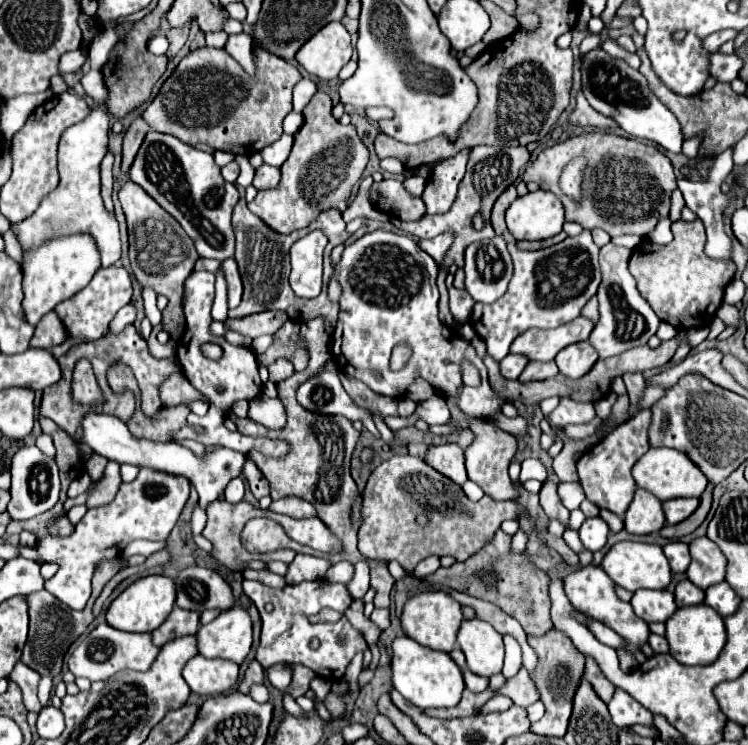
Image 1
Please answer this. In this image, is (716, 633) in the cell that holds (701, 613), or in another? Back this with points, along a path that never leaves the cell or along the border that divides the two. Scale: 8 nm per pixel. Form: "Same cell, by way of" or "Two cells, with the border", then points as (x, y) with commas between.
Same cell, by way of (706, 626)

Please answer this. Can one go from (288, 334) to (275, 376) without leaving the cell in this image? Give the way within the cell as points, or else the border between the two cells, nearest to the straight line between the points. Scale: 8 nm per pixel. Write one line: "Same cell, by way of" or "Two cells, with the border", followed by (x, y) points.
Two cells, with the border (268, 367), (270, 366), (270, 364), (277, 362), (278, 359), (284, 358), (288, 362), (291, 362), (293, 364), (295, 371)

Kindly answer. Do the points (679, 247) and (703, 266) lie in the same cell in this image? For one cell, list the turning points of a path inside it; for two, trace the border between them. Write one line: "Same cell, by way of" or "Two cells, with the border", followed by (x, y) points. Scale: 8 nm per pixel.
Same cell, by way of (689, 267)

